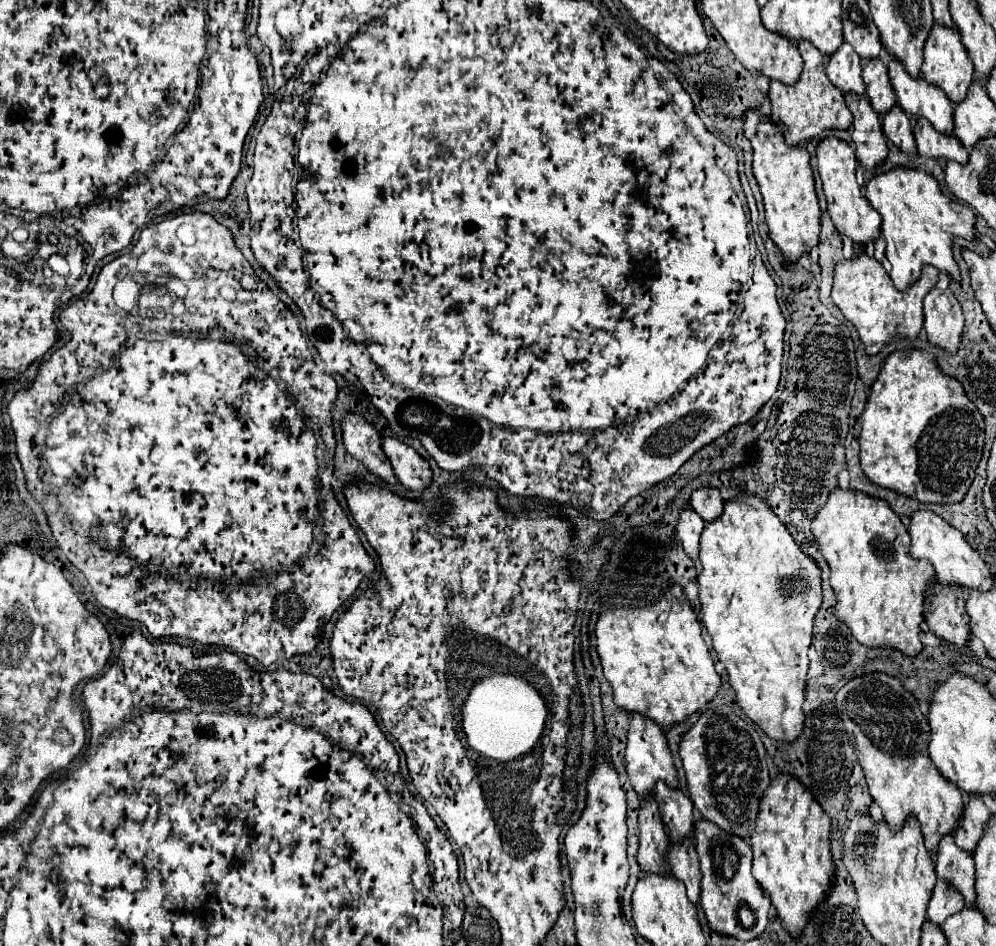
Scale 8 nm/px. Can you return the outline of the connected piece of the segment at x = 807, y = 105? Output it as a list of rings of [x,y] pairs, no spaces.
[[[801,42],[797,48],[805,62],[799,82],[793,86],[787,86],[777,80],[771,80],[771,90],[769,90],[769,100],[773,104],[771,120],[775,124],[785,126],[783,136],[789,146],[799,146],[803,142],[809,142],[809,140],[817,138],[823,130],[831,130],[831,128],[845,130],[853,124],[853,116],[845,104],[843,94],[829,82],[829,78],[825,74],[823,54],[811,42]]]

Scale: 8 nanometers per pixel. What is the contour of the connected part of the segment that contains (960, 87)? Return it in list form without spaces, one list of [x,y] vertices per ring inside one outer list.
[[[939,24],[933,26],[929,40],[925,44],[925,62],[921,68],[921,76],[929,84],[941,88],[953,104],[959,104],[961,100],[965,100],[969,84],[973,82],[973,66],[969,64],[969,56],[965,52],[965,46],[961,44],[961,36],[955,28],[945,28]]]

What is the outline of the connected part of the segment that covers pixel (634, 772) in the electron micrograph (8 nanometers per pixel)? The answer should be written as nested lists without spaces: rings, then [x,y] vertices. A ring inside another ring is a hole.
[[[641,714],[631,716],[631,728],[629,728],[627,750],[625,750],[625,770],[627,770],[629,782],[633,786],[633,792],[641,800],[655,794],[657,780],[663,780],[669,788],[677,788],[677,784],[679,784],[677,770],[673,766],[673,758],[671,758],[665,734],[661,732],[661,728],[653,720],[649,720],[649,718],[641,716]]]

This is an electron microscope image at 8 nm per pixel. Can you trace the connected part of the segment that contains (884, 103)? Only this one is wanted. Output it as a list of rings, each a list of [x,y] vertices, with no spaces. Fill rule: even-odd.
[[[875,58],[863,66],[863,80],[867,86],[867,98],[877,114],[887,114],[895,104],[895,94],[887,76],[887,66]]]

